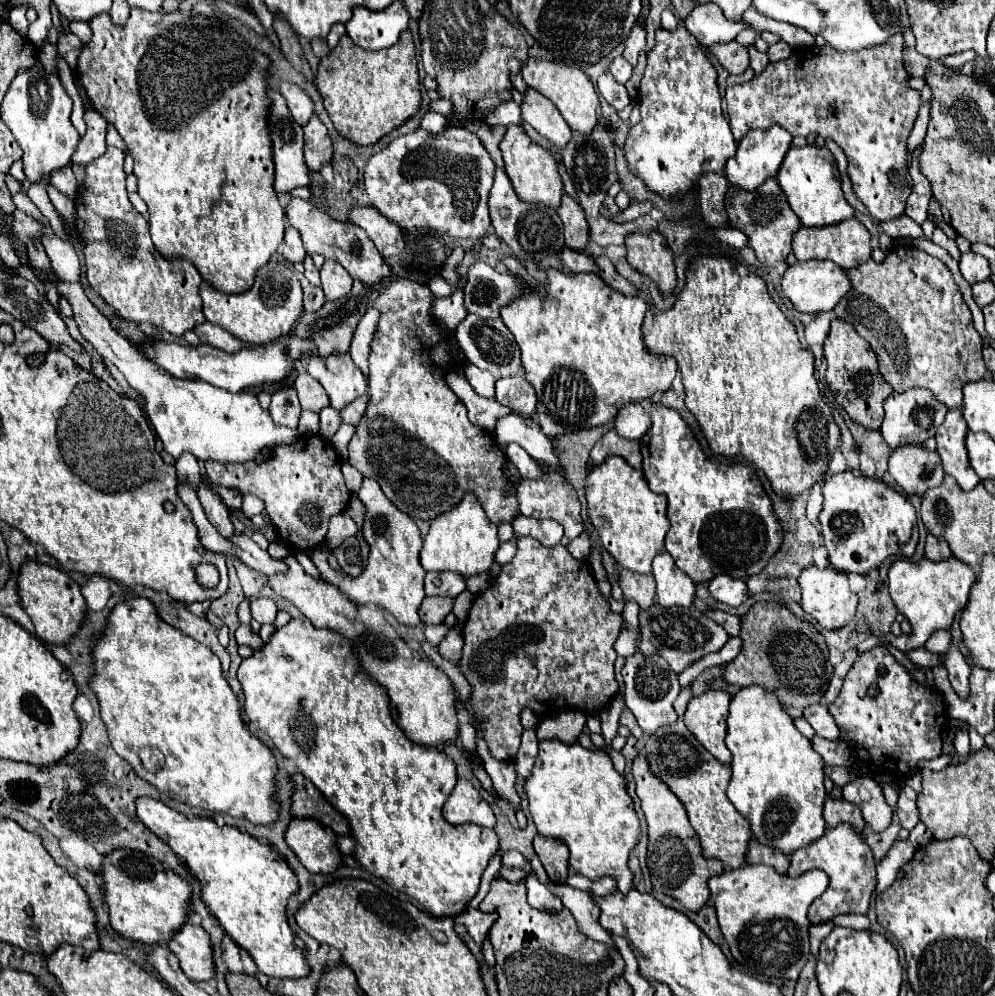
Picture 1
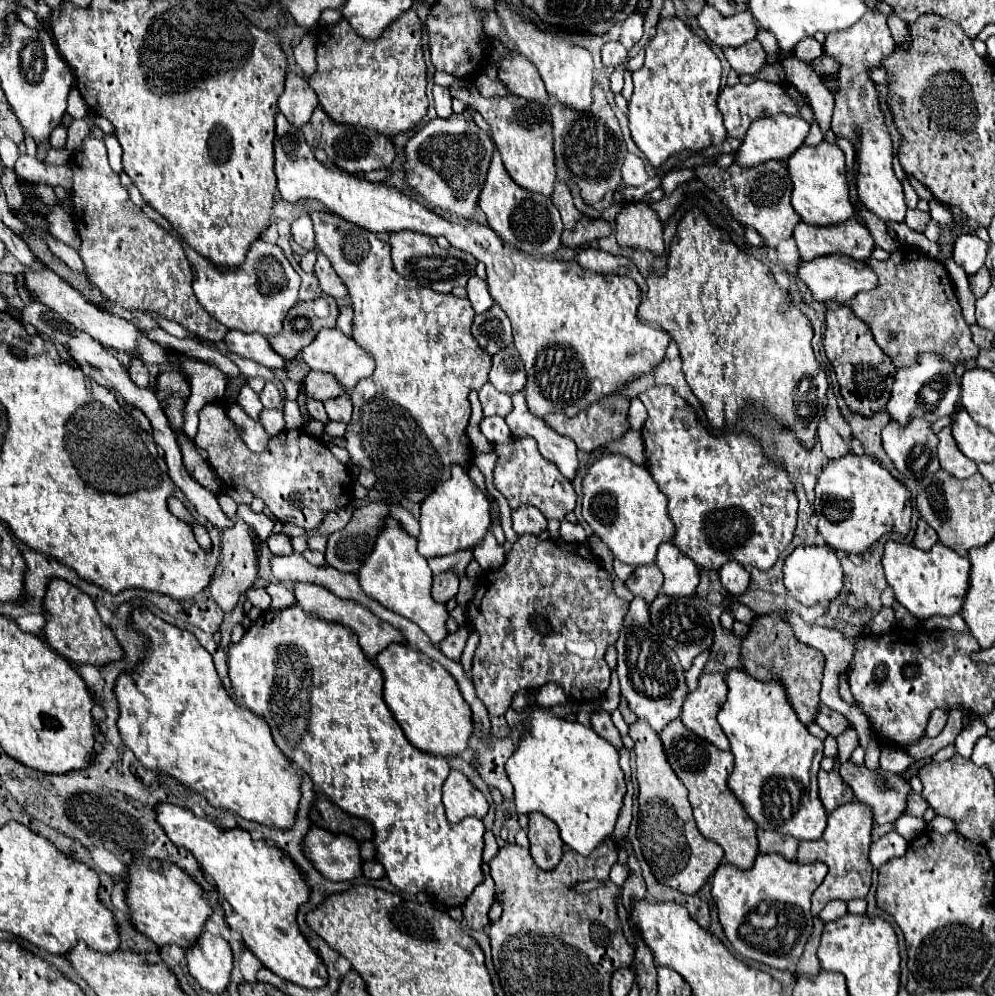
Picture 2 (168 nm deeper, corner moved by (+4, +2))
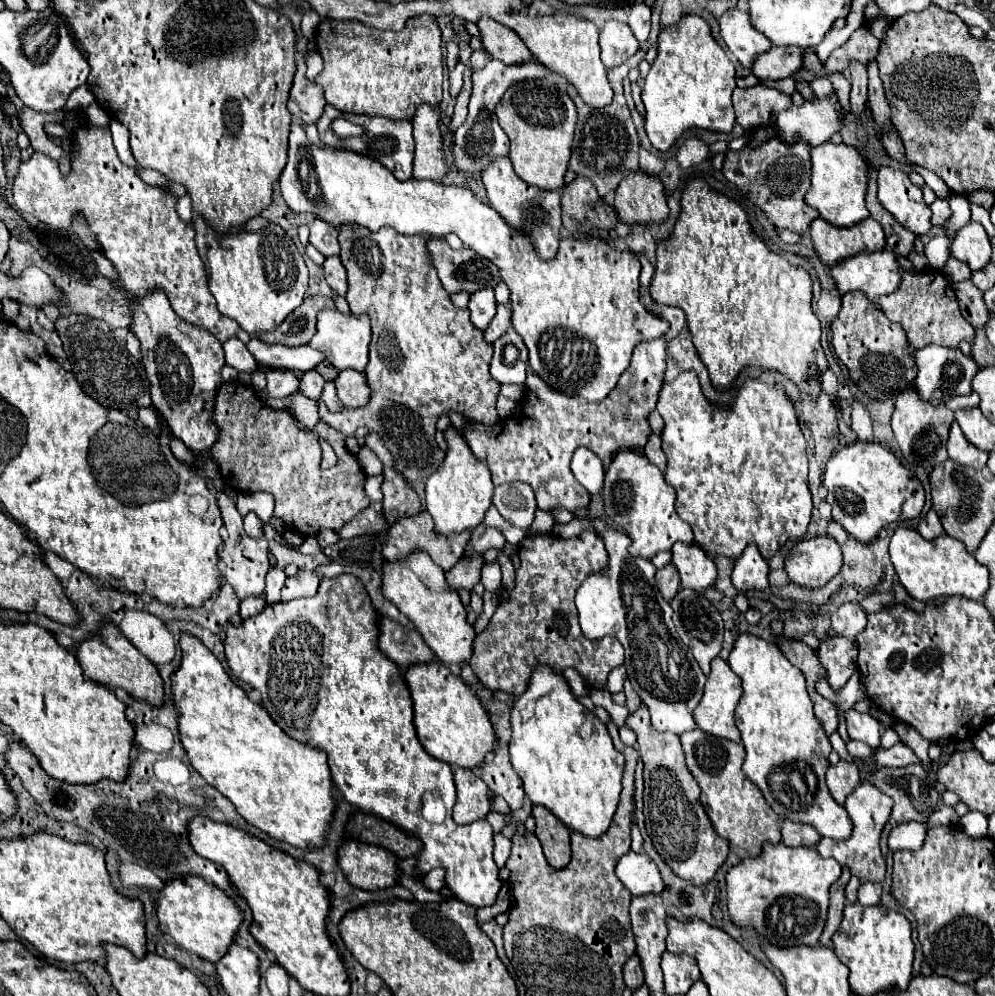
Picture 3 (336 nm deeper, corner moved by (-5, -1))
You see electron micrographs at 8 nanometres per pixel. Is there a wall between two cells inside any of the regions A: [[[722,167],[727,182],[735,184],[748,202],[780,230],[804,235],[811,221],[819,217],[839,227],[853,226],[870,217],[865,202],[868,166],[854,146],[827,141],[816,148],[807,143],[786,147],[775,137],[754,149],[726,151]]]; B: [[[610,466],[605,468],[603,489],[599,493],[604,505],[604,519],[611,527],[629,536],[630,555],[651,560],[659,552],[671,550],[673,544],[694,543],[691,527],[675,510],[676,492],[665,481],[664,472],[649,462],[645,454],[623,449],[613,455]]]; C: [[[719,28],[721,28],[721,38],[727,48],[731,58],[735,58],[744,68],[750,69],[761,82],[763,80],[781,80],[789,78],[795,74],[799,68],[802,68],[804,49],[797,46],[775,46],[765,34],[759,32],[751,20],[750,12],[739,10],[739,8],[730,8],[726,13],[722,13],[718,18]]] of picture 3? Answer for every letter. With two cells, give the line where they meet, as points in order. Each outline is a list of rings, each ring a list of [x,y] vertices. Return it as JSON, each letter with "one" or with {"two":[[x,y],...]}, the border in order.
{"A":{"two":[[810,148],[810,181],[803,200],[811,207],[814,207],[820,216]]},"B":"one","C":{"two":[[771,44],[752,60],[750,68]]}}

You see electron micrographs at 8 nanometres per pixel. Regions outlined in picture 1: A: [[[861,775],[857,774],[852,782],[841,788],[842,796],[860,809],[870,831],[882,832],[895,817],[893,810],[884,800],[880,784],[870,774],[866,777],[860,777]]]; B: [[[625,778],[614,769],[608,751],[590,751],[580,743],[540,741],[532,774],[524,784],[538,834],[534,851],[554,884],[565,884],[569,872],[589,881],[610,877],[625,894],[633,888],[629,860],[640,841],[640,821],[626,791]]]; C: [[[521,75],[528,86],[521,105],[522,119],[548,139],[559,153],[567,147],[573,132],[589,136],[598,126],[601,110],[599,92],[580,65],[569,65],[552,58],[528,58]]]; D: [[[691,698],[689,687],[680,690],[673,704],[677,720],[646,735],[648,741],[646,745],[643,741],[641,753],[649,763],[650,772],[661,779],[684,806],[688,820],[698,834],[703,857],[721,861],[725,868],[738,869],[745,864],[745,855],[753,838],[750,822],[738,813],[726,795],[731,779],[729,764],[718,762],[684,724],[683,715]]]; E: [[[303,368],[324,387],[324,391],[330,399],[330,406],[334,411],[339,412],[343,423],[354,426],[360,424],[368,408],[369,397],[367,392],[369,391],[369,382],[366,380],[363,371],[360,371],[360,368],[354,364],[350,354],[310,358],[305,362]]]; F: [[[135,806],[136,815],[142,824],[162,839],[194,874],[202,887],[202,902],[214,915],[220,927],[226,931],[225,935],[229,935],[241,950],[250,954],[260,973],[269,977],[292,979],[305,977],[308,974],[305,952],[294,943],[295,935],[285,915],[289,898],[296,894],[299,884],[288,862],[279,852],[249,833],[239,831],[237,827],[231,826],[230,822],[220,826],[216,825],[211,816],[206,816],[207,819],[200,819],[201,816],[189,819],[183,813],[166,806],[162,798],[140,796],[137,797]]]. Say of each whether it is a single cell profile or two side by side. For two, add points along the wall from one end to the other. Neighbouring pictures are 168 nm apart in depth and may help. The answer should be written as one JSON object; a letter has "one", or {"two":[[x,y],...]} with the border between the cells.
{"A":"one","B":{"two":[[538,834],[561,840],[567,846],[568,867],[570,870]]},"C":{"two":[[528,88],[531,87],[538,90],[545,96],[559,111],[572,132]]},"D":"one","E":{"two":[[366,395],[359,395],[339,412]]},"F":"one"}

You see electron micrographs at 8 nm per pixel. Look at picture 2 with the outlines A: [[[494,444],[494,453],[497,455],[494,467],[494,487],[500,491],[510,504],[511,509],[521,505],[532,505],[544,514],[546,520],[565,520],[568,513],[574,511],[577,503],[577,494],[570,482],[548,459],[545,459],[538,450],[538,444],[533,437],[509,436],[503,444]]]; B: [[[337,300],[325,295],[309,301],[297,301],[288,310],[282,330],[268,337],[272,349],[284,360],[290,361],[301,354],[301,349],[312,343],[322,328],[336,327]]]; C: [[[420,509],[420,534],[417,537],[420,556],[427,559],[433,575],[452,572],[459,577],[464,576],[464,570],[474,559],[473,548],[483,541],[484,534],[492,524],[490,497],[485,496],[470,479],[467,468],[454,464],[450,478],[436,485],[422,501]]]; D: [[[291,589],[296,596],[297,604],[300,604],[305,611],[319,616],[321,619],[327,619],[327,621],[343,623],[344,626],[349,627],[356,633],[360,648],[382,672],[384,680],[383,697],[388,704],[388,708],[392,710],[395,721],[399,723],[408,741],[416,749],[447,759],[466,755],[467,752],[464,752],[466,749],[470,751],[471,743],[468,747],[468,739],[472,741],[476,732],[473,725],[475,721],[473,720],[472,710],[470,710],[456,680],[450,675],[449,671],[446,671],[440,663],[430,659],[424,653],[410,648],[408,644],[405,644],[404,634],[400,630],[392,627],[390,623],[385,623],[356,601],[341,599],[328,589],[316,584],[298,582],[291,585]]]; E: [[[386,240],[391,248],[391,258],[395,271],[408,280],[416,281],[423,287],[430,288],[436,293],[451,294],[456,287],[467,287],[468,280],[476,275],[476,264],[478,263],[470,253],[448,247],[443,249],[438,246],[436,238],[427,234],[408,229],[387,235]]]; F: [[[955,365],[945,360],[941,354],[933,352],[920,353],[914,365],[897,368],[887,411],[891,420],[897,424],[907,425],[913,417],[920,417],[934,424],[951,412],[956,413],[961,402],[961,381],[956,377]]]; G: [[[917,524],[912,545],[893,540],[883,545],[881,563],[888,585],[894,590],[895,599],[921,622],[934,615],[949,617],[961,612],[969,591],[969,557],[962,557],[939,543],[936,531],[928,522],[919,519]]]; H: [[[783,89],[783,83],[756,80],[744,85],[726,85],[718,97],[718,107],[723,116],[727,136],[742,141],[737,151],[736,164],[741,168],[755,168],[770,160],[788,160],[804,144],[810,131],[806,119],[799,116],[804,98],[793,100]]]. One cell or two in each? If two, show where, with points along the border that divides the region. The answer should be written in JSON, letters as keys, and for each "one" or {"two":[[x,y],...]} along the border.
{"A":"one","B":"one","C":{"two":[[472,548],[462,548],[448,554],[433,556],[427,560]]},"D":{"two":[[404,644],[391,642],[374,660]]},"E":"one","F":"one","G":{"two":[[938,542],[927,550],[912,544]]},"H":{"two":[[798,115],[777,113],[757,118],[747,128],[743,140]]}}

